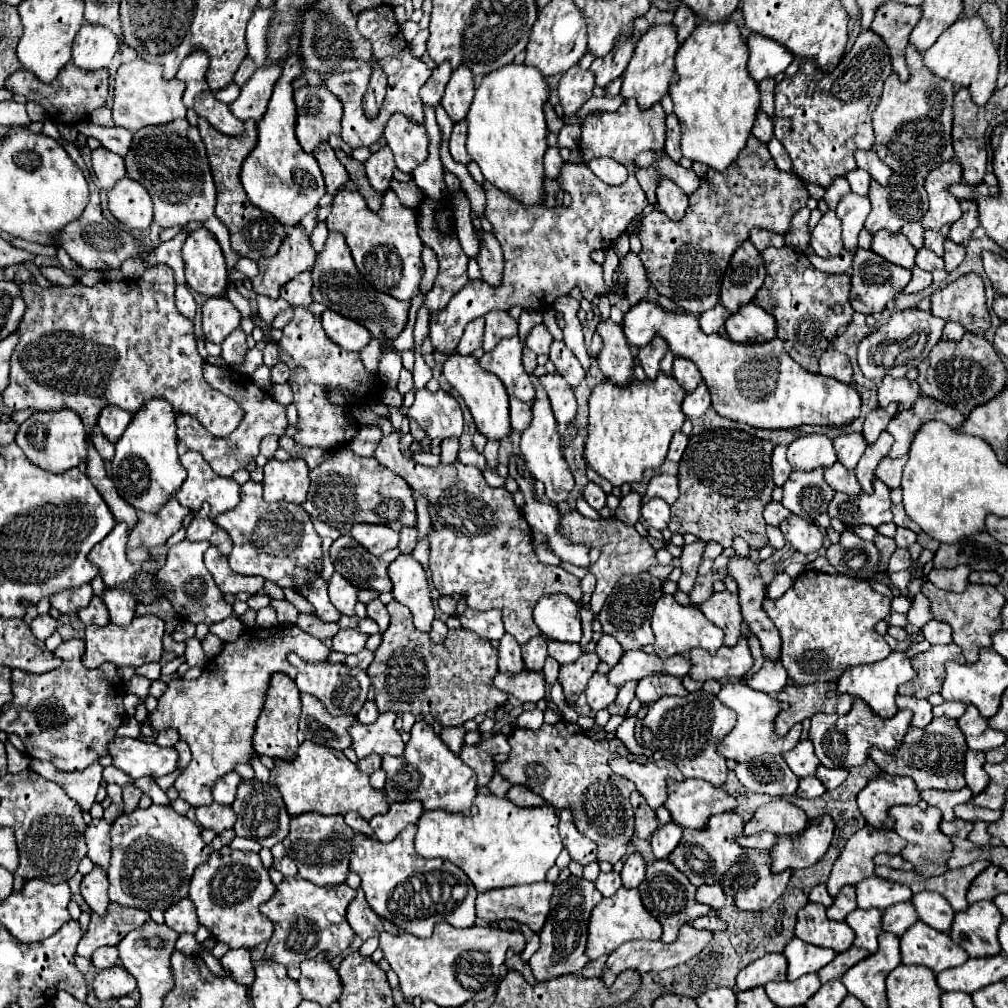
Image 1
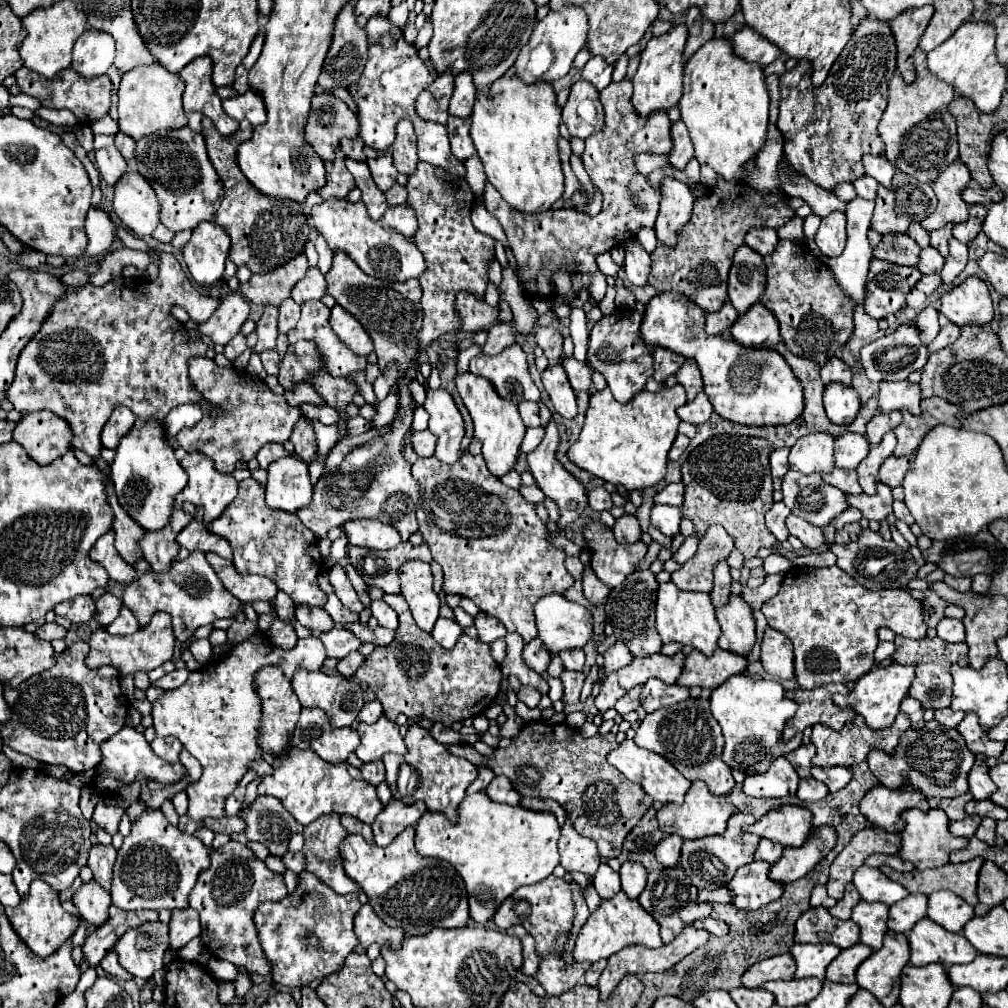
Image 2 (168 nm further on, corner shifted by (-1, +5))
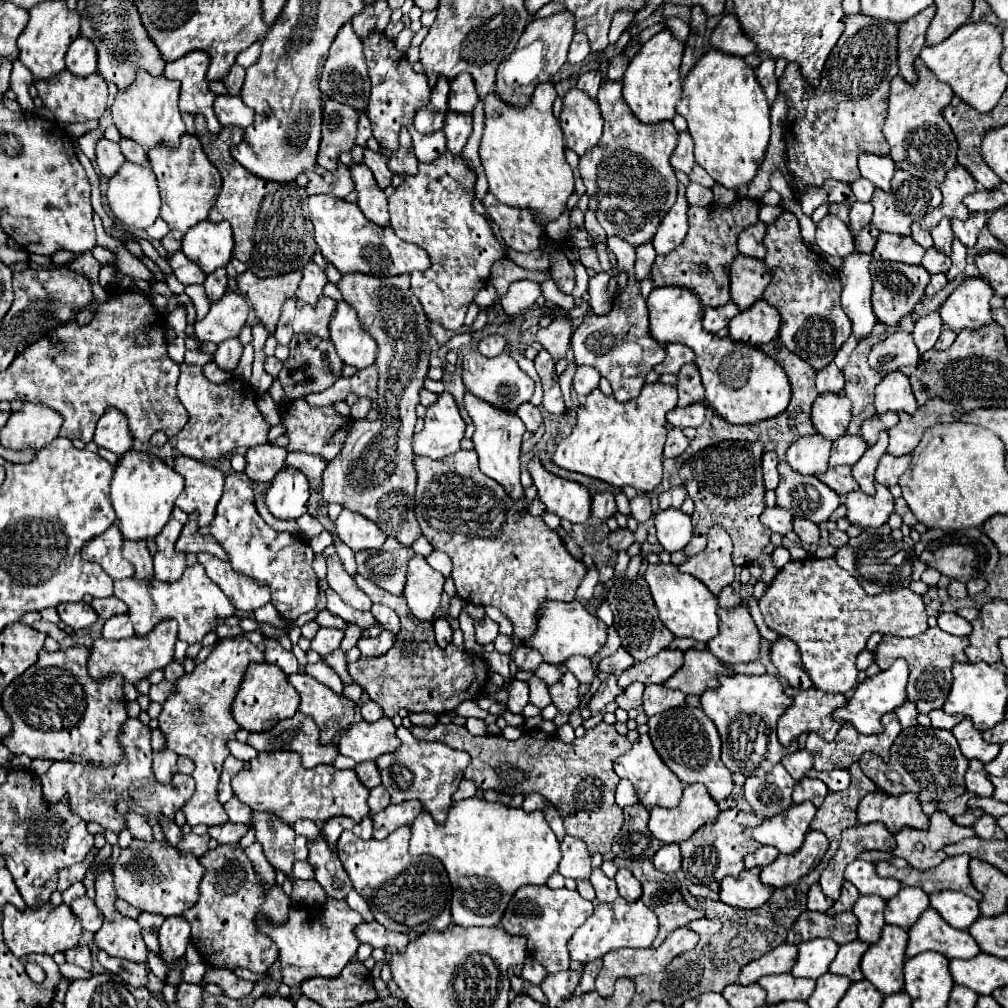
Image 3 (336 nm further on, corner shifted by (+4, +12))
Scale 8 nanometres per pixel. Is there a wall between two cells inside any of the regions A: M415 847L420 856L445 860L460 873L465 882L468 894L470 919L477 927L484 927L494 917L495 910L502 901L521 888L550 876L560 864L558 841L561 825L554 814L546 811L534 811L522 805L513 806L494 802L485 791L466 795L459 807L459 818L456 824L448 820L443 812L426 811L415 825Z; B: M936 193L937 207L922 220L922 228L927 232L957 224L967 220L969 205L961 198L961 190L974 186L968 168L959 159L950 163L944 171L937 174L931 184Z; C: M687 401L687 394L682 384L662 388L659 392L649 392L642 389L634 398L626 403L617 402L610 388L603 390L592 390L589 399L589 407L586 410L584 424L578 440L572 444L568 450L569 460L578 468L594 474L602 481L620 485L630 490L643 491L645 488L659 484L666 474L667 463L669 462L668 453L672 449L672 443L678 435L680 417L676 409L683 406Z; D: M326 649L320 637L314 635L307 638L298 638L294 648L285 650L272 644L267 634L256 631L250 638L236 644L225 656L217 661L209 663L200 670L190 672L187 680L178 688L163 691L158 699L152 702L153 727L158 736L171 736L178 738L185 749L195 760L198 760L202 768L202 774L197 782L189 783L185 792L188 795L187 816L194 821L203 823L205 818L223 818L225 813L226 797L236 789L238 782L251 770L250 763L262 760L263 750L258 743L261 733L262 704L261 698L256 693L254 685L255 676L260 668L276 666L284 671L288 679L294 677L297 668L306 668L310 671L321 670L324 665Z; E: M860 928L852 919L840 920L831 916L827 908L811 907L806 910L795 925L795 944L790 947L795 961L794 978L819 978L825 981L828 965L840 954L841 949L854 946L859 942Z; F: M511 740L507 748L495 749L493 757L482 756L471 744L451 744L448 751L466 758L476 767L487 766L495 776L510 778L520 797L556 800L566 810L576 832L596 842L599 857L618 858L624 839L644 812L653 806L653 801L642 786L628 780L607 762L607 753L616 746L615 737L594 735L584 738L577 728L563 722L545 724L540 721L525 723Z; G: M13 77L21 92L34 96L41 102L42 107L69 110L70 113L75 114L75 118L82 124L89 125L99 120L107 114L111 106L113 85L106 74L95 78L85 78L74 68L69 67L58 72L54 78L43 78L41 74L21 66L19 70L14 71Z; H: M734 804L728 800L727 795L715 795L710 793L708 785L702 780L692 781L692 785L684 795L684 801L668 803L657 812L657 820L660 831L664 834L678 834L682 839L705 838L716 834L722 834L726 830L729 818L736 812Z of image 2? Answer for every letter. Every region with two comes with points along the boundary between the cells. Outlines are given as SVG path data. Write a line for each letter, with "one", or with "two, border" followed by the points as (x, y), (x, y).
A: one
B: one
C: one
D: one
E: two, border (795, 943), (834, 943), (840, 949)
F: one
G: one
H: one

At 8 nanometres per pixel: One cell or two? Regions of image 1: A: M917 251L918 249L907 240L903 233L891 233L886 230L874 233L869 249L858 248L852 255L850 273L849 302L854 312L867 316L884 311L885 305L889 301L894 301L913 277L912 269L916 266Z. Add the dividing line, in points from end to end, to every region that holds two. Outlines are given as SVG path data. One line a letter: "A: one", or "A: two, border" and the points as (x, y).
A: two, border (869, 248), (894, 264), (911, 270)

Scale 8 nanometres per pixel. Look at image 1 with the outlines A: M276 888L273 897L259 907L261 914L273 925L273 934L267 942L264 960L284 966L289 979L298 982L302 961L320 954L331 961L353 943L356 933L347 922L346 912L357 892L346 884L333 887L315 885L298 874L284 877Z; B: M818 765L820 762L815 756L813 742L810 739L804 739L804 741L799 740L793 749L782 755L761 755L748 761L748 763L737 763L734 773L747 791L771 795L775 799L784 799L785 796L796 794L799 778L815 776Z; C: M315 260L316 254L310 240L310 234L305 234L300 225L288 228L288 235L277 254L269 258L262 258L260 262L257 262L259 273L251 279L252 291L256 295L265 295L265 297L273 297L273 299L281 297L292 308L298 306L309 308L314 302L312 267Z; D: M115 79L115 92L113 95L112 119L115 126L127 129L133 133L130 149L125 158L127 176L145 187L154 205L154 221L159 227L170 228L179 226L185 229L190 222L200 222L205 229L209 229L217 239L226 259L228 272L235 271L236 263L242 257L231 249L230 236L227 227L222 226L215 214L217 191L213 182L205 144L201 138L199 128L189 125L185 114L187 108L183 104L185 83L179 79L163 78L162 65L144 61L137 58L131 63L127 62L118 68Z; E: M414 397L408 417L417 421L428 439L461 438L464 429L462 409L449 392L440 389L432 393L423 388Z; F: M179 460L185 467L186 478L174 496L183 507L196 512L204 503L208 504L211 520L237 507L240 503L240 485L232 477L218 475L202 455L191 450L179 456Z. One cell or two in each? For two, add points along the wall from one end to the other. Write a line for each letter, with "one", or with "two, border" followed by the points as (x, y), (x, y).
A: one
B: two, border (782, 755), (790, 770), (798, 778)
C: two, border (311, 268), (296, 274), (279, 291), (280, 296)
D: two, border (184, 118), (175, 118), (161, 124), (144, 126), (134, 134)
E: one
F: one

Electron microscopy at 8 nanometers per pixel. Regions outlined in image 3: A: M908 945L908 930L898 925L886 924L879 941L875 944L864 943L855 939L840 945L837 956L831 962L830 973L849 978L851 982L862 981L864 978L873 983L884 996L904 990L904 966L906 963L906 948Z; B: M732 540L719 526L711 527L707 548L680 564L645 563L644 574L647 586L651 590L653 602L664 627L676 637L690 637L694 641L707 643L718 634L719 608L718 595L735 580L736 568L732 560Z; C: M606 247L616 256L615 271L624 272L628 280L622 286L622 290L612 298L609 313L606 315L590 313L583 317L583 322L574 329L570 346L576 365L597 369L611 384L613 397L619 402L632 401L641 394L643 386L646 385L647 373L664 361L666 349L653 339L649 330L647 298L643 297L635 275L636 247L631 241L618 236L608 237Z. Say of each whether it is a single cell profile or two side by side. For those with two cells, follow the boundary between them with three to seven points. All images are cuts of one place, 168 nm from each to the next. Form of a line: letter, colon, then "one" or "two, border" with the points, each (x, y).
A: two, border (870, 946), (863, 954), (859, 964), (860, 971), (864, 977)
B: two, border (679, 566), (684, 572), (689, 572), (696, 576), (717, 596)
C: one

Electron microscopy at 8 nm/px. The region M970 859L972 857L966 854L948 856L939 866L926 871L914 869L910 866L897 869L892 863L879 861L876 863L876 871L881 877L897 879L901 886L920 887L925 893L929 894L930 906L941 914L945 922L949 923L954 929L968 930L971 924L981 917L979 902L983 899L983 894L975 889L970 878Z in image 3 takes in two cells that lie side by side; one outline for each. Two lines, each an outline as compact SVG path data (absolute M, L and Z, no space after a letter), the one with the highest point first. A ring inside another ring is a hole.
M966 854L948 856L939 866L926 871L910 866L897 869L892 863L879 861L876 863L876 871L881 877L897 879L901 886L920 887L927 894L946 890L958 891L980 902L983 894L975 889L971 881L970 859L972 857Z
M938 891L929 894L931 907L954 929L968 930L979 917L979 902L958 891Z

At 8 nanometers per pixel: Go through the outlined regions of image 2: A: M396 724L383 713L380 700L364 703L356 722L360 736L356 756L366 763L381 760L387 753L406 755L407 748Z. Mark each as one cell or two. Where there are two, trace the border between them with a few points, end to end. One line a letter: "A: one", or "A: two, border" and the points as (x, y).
A: two, border (382, 712), (371, 723), (357, 722)

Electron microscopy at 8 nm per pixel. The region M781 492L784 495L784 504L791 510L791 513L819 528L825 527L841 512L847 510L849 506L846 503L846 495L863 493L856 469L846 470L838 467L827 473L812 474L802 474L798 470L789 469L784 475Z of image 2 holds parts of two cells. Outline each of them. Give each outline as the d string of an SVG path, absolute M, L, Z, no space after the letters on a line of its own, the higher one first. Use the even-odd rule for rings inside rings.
M835 467L834 470L830 472L821 473L821 476L826 484L840 489L845 495L858 495L863 493L858 481L856 469L846 470L845 468Z
M789 469L781 484L783 501L796 516L823 528L849 507L846 495L826 484L821 473L802 474Z

